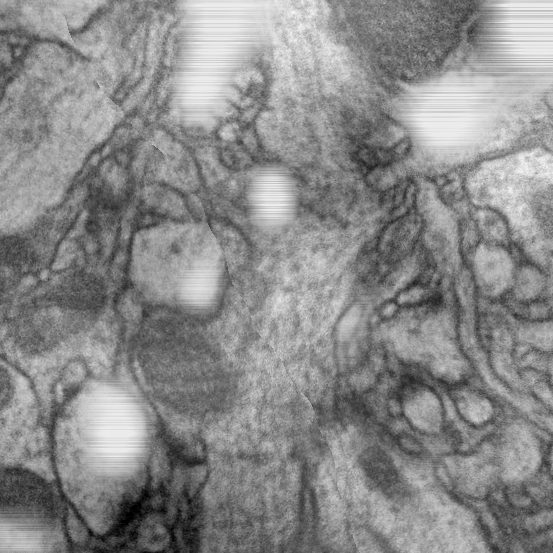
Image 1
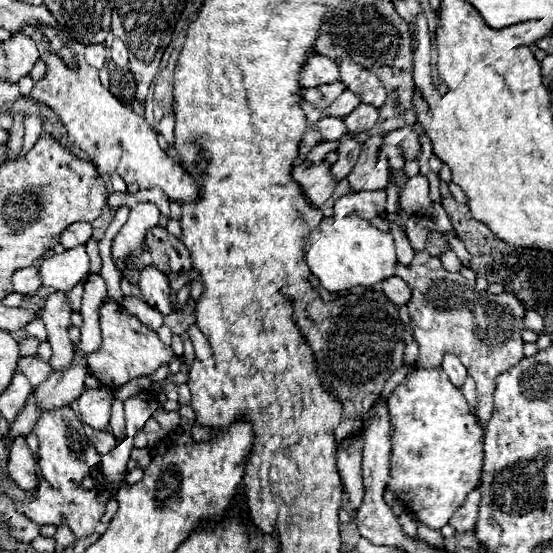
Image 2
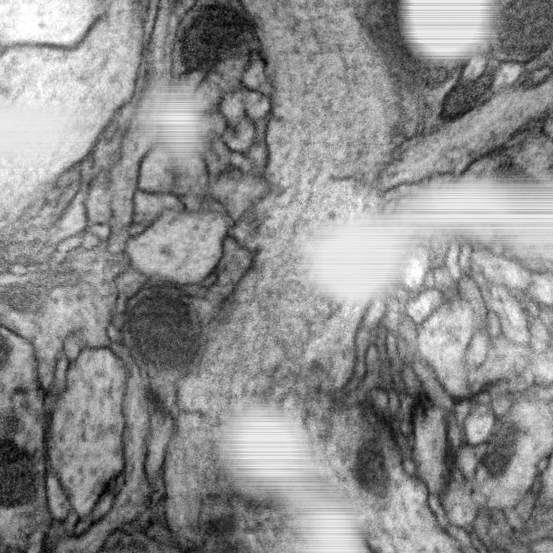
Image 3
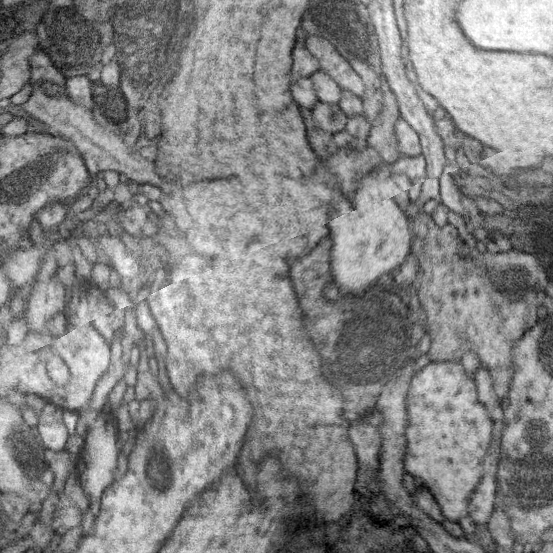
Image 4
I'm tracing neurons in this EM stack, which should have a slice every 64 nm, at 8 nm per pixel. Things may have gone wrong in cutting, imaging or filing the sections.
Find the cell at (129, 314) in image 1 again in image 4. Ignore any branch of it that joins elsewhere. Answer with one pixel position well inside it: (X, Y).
(407, 272)

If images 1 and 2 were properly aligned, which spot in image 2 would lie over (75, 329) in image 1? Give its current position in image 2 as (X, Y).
(450, 327)

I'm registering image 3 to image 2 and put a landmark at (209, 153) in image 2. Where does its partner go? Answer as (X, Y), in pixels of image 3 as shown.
(350, 157)

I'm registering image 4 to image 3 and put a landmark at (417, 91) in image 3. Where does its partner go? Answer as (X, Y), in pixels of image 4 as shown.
(154, 93)

